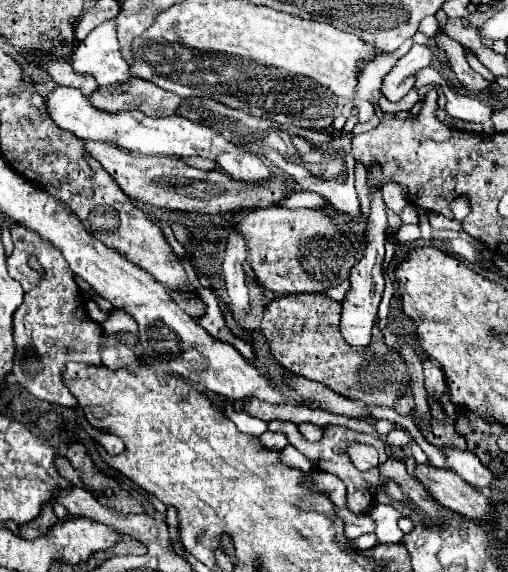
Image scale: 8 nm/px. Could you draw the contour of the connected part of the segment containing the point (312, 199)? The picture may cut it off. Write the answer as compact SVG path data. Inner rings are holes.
M306 190L295 193L292 192L278 204L280 207L292 210L298 208L324 208L327 205L329 205L329 203L324 197Z

